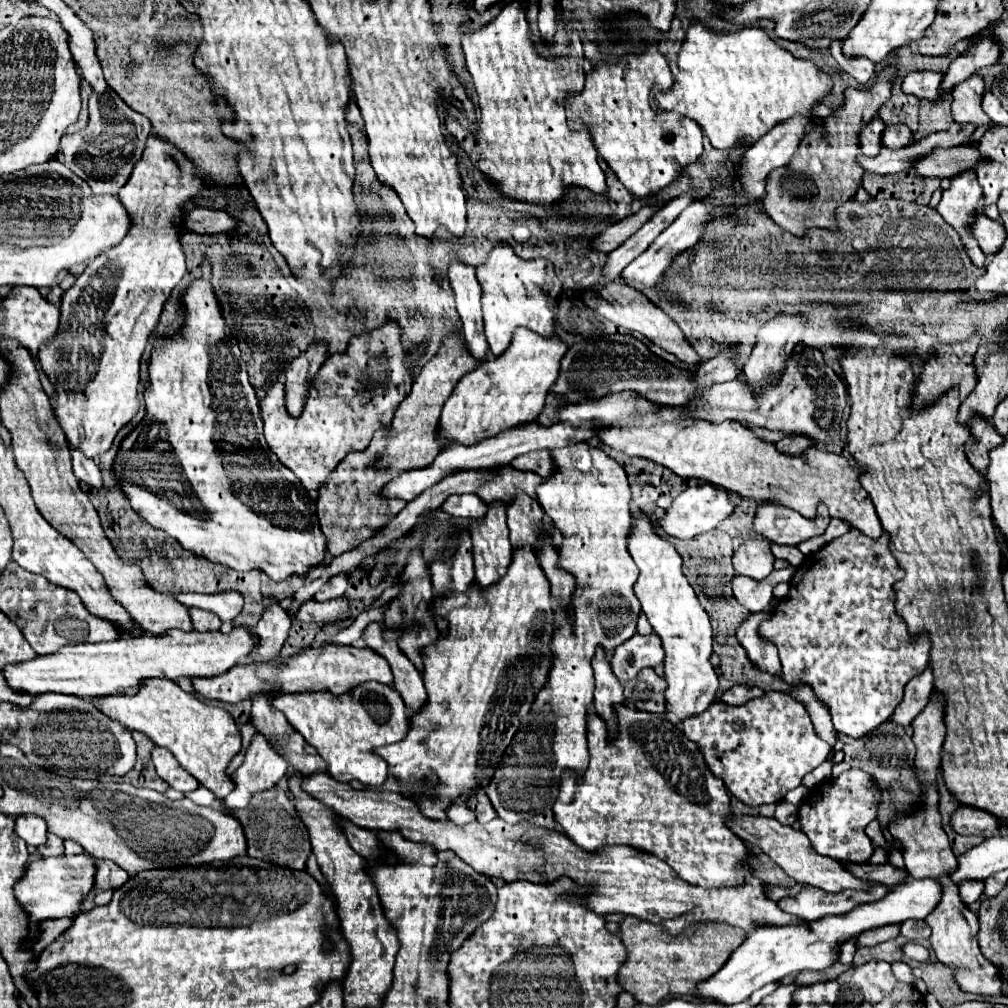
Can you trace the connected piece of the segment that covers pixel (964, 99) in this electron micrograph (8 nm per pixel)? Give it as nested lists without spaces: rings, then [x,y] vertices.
[[[978,73],[972,75],[968,81],[958,83],[952,89],[952,117],[954,117],[954,121],[974,123],[974,125],[992,123],[980,107],[982,93],[984,93],[984,79]]]

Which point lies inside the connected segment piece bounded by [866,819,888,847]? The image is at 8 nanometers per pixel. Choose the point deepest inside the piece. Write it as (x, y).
(874, 830)

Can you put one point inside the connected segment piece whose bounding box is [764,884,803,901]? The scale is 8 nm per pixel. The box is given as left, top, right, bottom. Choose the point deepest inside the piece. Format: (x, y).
(776, 893)

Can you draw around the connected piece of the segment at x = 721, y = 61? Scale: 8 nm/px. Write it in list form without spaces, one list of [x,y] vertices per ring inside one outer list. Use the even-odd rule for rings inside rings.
[[[694,19],[690,21],[690,27],[686,31],[686,39],[682,43],[680,55],[678,55],[678,73],[674,77],[674,83],[668,91],[660,91],[658,87],[652,89],[652,107],[656,109],[674,109],[682,113],[684,117],[690,117],[698,121],[708,141],[718,147],[726,149],[726,167],[732,177],[738,175],[738,167],[742,165],[742,155],[728,155],[730,149],[736,145],[736,141],[744,139],[748,143],[754,143],[764,133],[768,133],[776,123],[802,113],[802,115],[814,115],[812,105],[820,101],[822,95],[826,95],[832,89],[832,79],[828,73],[824,73],[820,67],[816,67],[808,59],[798,59],[784,47],[776,45],[766,29],[762,27],[748,27],[734,33],[722,33],[714,31],[712,27],[706,27],[702,21]]]

